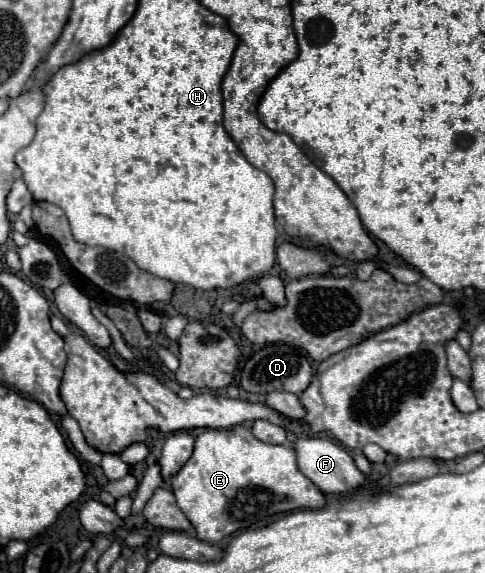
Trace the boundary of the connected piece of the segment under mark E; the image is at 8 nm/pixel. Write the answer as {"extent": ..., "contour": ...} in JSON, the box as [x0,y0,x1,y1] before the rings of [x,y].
{"extent":[169,426,325,542],"contour":[[[245,426],[205,430],[197,436],[193,454],[195,460],[191,456],[169,482],[177,506],[193,524],[197,538],[205,542],[221,542],[265,516],[295,508],[315,510],[325,504],[319,488],[297,470],[293,448],[263,444]]]}

